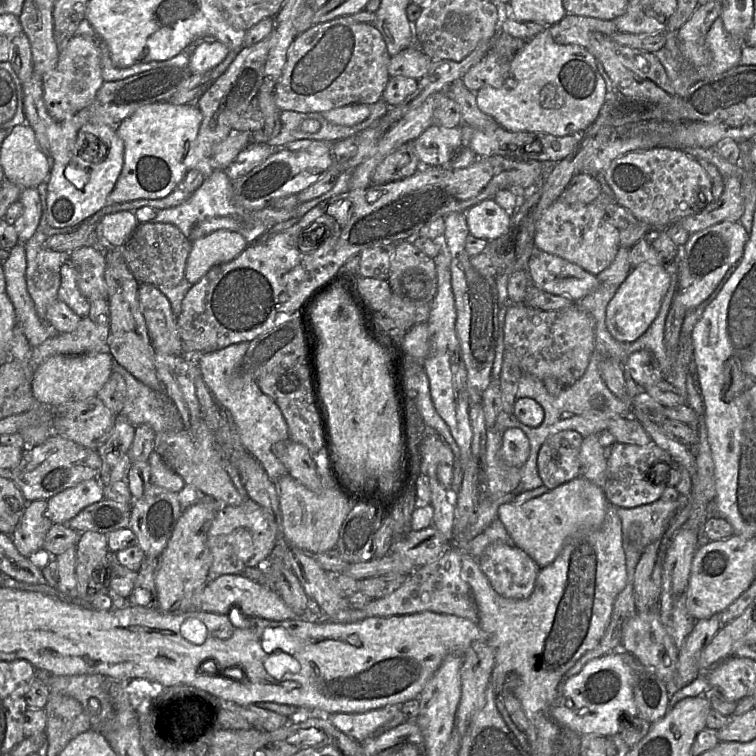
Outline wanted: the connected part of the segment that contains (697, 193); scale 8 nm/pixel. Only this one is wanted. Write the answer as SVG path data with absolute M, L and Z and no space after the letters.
M670 147L632 151L615 159L603 172L602 183L609 187L616 202L653 228L667 228L697 214L714 200L712 180L699 161Z

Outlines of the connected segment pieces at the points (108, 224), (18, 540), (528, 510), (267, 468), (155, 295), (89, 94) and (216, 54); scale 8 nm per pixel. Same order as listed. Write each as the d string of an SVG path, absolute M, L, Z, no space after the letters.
M119 211L100 220L100 236L108 247L122 248L138 226L134 211Z
M46 500L28 502L17 527L10 535L17 551L25 557L43 548L45 537L54 525L45 516L46 509Z
M580 476L522 505L502 504L497 515L514 544L543 568L555 560L570 536L600 528L609 505L604 489Z
M246 342L232 343L214 352L198 355L197 366L215 401L230 414L239 441L275 483L281 476L288 474L283 463L273 452L277 443L290 439L288 427L276 403L263 393L255 380L241 372L240 365L247 348Z
M139 283L138 300L155 350L169 355L182 355L177 316L168 298L156 286Z
M74 34L59 50L55 68L42 79L46 110L57 122L68 120L92 103L103 83L99 47L92 38Z
M202 40L192 46L188 68L191 74L209 73L220 64L229 49L219 40Z

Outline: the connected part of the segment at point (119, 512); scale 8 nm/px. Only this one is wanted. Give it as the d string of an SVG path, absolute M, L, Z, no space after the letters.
M103 499L81 510L68 523L62 524L79 532L102 534L130 526L132 505Z

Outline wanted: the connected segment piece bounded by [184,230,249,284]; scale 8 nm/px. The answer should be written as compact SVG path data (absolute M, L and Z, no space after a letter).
M218 230L193 241L184 278L195 284L213 267L232 261L248 245L240 233L228 230Z

